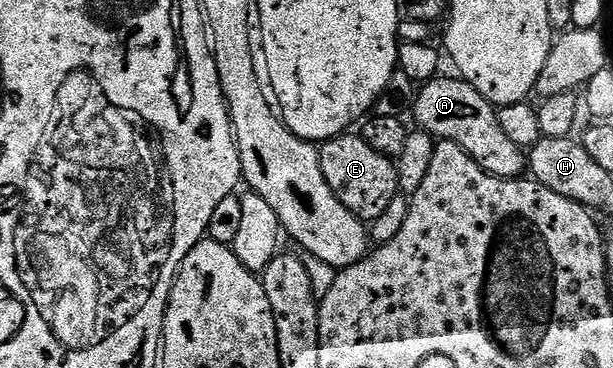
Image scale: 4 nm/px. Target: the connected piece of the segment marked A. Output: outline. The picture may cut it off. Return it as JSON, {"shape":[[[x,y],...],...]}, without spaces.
{"shape":[[[440,75],[424,83],[415,96],[413,113],[423,132],[456,143],[485,173],[517,180],[527,172],[527,150],[516,147],[501,130],[497,108],[462,78]]]}

